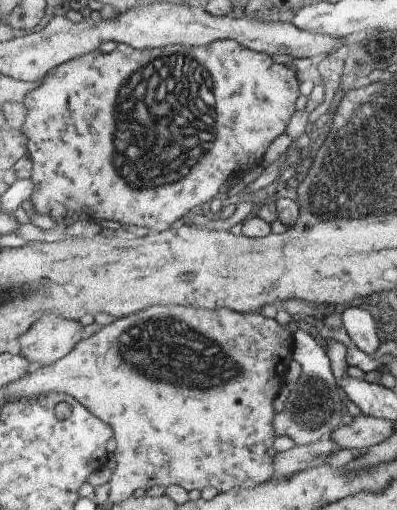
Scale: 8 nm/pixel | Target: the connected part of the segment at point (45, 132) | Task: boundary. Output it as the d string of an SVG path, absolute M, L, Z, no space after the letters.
M232 39L215 41L209 46L202 47L169 45L154 49L138 49L133 45L118 43L113 52L103 53L97 49L71 59L48 73L42 85L30 92L23 102L28 113L20 130L29 137L27 156L33 160L32 164L35 164L35 172L32 171L31 174L34 184L32 204L38 214L48 214L56 224L65 226L71 226L79 220L111 220L121 224L135 224L157 231L167 231L175 220L199 210L200 206L211 202L213 198L221 197L221 187L228 178L242 175L253 166L259 165L265 158L267 150L271 148L271 144L287 130L295 114L295 104L301 96L299 83L297 74L289 66L277 64L269 53L247 48L240 41Z

